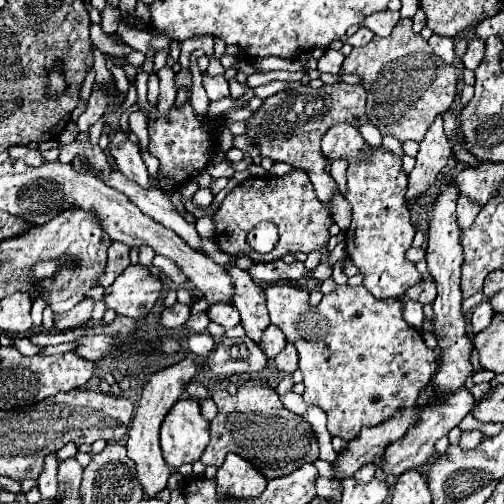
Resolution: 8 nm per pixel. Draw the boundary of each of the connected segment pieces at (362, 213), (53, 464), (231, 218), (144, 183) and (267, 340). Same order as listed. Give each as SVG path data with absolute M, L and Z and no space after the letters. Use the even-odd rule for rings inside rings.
M337 123L331 127L323 137L321 147L329 159L345 157L349 161L345 199L353 209L353 221L345 231L345 245L347 257L363 275L363 287L377 299L401 297L411 285L423 279L415 265L405 259L405 251L411 247L415 229L405 207L407 175L401 169L401 157L385 151L383 147L369 147L361 133L347 123ZM359 151L369 151L371 159L359 161Z
M51 453L45 457L43 471L37 479L39 491L43 499L55 499L57 497L57 455Z
M293 169L289 175L277 179L277 181L261 181L255 177L249 177L241 181L233 191L227 193L225 201L221 203L219 213L215 215L215 241L219 247L235 257L249 255L253 261L273 261L283 257L285 253L309 253L315 249L321 249L329 241L329 227L331 227L331 215L323 203L319 203L311 181L307 179L307 173L303 169ZM271 221L279 229L279 243L271 253L257 253L249 247L247 235L249 231L261 223Z
M119 131L111 143L109 143L109 151L111 151L111 157L115 159L117 163L117 169L131 181L135 181L137 185L141 185L143 189L151 189L151 183L149 183L149 173L147 173L147 167L141 159L141 153L139 153L139 147L135 143L131 143L127 139L127 135L123 131Z
M269 325L267 331L263 333L261 341L259 341L259 347L261 347L261 351L263 351L269 359L275 357L275 355L281 353L281 349L285 347L285 335L283 335L283 331L281 331L279 327L275 327L275 325Z

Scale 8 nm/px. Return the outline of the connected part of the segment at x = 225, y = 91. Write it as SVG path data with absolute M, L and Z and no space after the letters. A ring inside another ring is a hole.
M203 75L203 87L205 87L207 97L211 101L219 101L223 97L229 97L229 83L227 83L227 79L223 75L217 75L213 79Z

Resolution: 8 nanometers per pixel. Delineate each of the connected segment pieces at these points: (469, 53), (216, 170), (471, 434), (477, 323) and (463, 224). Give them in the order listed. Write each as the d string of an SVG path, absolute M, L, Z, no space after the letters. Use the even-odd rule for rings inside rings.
M475 37L467 39L467 51L463 55L463 65L467 69L475 69L481 63L483 55L485 55L485 41L483 39L475 39Z
M221 161L221 163L217 163L217 165L211 165L207 171L209 171L209 175L215 177L215 179L219 179L219 177L233 177L233 175L235 175L235 169L233 169L231 161Z
M465 431L463 435L461 435L461 449L465 449L465 451L471 451L471 449L475 449L479 443L481 443L481 439L483 439L483 433L481 431Z
M483 301L483 303L479 303L473 311L471 311L471 317L469 317L469 321L471 321L471 329L473 329L473 333L479 333L479 331L483 331L489 323L491 323L491 317L493 317L493 311L491 311L491 305L489 305L489 301Z
M463 195L457 197L457 223L459 223L459 227L463 231L473 225L473 221L475 221L479 211L481 211L481 205L467 201Z

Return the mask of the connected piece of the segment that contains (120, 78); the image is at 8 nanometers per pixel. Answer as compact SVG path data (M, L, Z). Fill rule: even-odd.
M107 60L106 66L113 75L113 81L116 89L127 95L129 90L129 82L123 69L116 65L112 60Z

